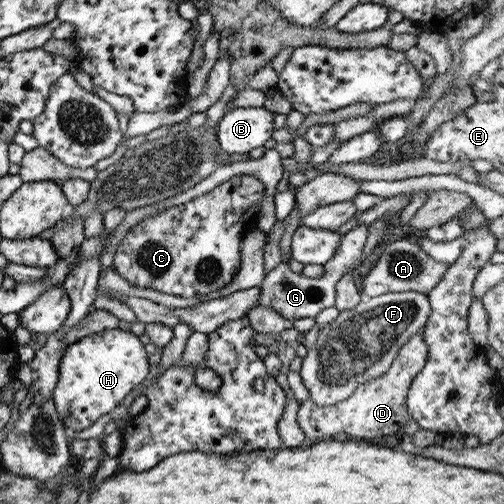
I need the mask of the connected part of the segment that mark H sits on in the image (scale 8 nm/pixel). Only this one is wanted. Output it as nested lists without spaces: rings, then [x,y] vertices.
[[[118,328],[90,334],[65,348],[58,362],[57,380],[51,393],[55,412],[66,432],[65,436],[71,440],[77,432],[91,426],[99,416],[113,411],[131,389],[146,378],[147,367],[147,355],[138,337],[133,336],[130,331]]]

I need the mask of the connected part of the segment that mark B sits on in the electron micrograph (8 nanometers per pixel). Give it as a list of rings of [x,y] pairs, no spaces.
[[[234,108],[222,114],[216,128],[216,141],[221,151],[247,153],[263,146],[274,129],[274,113],[265,108]]]

